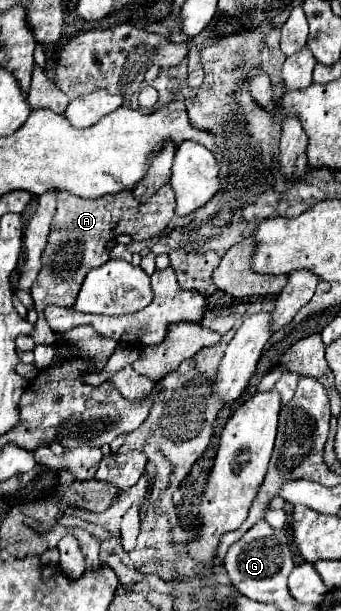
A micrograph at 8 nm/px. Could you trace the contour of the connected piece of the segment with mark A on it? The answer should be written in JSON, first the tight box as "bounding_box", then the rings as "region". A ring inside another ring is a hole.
{"bounding_box":[30,184,174,344],"region":[[[164,184],[148,202],[138,202],[132,190],[124,190],[118,194],[106,194],[100,198],[80,198],[70,192],[58,194],[58,210],[54,216],[50,240],[44,252],[42,270],[32,284],[32,298],[34,308],[38,312],[38,322],[34,324],[34,330],[30,338],[34,342],[42,344],[58,344],[58,334],[50,332],[46,320],[44,320],[44,308],[48,304],[74,304],[74,296],[78,294],[78,288],[90,268],[102,266],[108,262],[108,250],[106,244],[114,240],[120,234],[132,236],[132,240],[148,240],[152,236],[158,236],[166,224],[174,216],[174,190],[170,184]]]}

